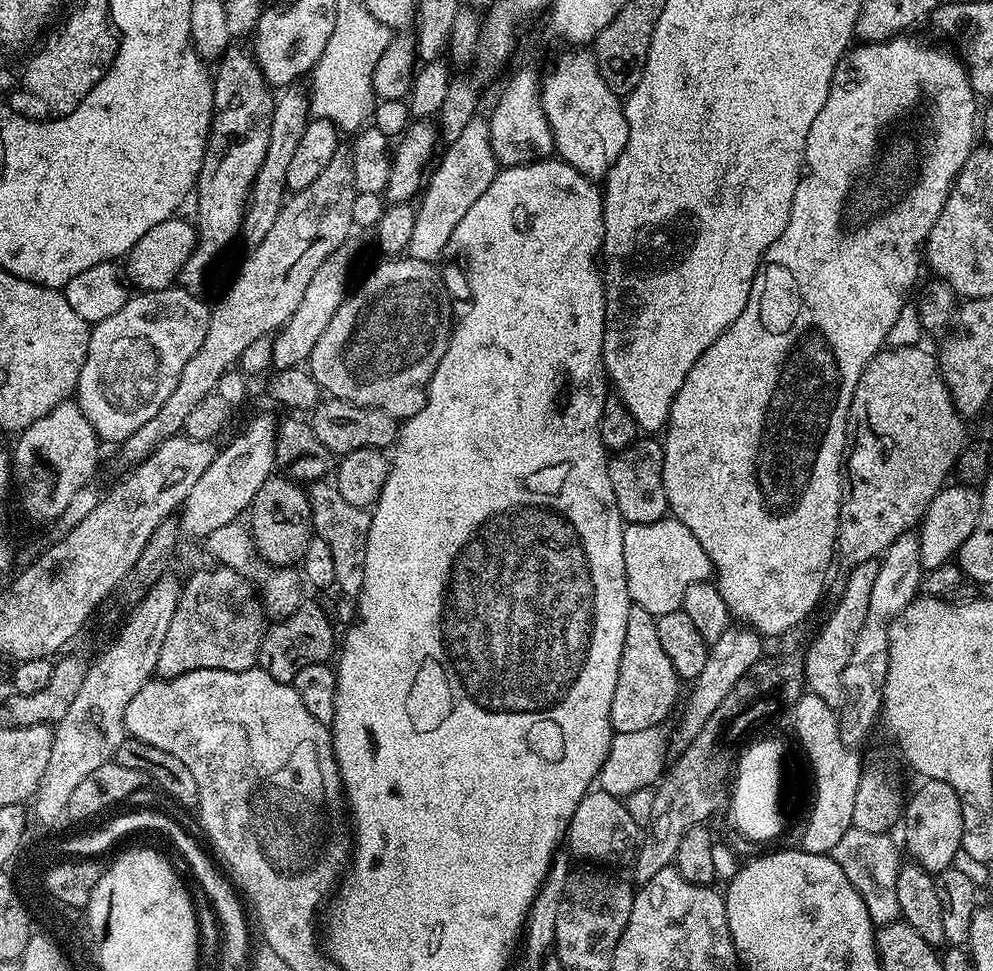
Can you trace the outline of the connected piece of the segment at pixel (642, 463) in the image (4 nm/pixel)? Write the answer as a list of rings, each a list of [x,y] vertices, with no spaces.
[[[638,438],[626,446],[626,450],[615,453],[609,459],[610,490],[614,490],[614,502],[618,502],[618,510],[625,525],[658,522],[669,515],[668,499],[662,482],[663,461],[664,445],[656,438]]]

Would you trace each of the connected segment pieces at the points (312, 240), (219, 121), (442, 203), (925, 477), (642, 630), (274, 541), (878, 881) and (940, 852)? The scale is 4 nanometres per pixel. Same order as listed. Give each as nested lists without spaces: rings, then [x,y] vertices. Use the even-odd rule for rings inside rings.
[[[338,150],[334,158],[330,158],[326,170],[322,170],[306,190],[293,192],[285,199],[284,208],[278,218],[274,218],[274,226],[270,226],[266,238],[247,253],[248,257],[241,262],[228,293],[214,304],[210,330],[206,330],[206,338],[202,346],[198,346],[194,358],[182,366],[178,386],[170,390],[170,398],[162,402],[158,414],[154,414],[150,422],[138,426],[134,434],[123,440],[120,456],[129,460],[129,465],[141,464],[162,446],[162,442],[181,435],[191,411],[202,398],[215,393],[218,378],[239,361],[242,350],[246,350],[250,342],[269,337],[284,327],[290,314],[298,310],[298,302],[302,302],[302,294],[310,278],[314,278],[314,270],[318,270],[334,250],[345,247],[347,240],[344,239],[354,232],[352,219],[356,193],[351,155]]]
[[[233,46],[225,50],[214,68],[212,82],[212,125],[208,131],[208,145],[202,158],[202,170],[196,179],[194,189],[194,201],[200,211],[198,219],[198,239],[196,248],[192,252],[184,271],[183,279],[200,280],[208,272],[208,267],[216,260],[216,255],[223,248],[228,248],[232,243],[237,243],[240,227],[244,221],[244,207],[248,205],[248,195],[252,189],[254,178],[258,170],[262,168],[262,158],[266,158],[266,146],[270,146],[270,122],[274,114],[273,89],[268,79],[262,74],[262,70],[256,64],[255,55],[248,52],[244,46]]]
[[[483,117],[472,118],[457,141],[447,145],[444,152],[440,166],[429,175],[416,206],[414,229],[407,250],[407,255],[414,260],[439,261],[444,248],[452,241],[458,222],[490,186],[498,171],[496,156],[490,146],[489,126]]]
[[[913,346],[910,348],[885,347],[876,353],[871,362],[862,370],[862,378],[858,378],[858,386],[854,390],[852,399],[852,410],[848,422],[850,433],[850,447],[846,452],[846,491],[840,501],[840,521],[836,531],[836,552],[848,563],[848,566],[855,566],[867,560],[876,560],[884,555],[884,552],[899,536],[905,535],[910,529],[919,525],[924,512],[930,506],[930,502],[937,496],[940,489],[945,487],[947,476],[953,475],[956,467],[956,459],[960,457],[960,452],[964,449],[966,437],[964,437],[964,424],[956,407],[952,404],[952,399],[948,393],[946,382],[940,373],[940,366],[935,355],[932,356],[924,349],[924,346]]]
[[[632,604],[626,618],[626,640],[622,642],[622,660],[618,662],[618,684],[614,686],[614,702],[610,702],[610,722],[613,733],[637,733],[638,730],[659,729],[676,704],[682,681],[670,666],[658,642],[656,617],[642,606]]]
[[[273,474],[266,482],[262,482],[258,494],[254,494],[246,524],[251,531],[256,553],[265,564],[272,564],[275,568],[299,565],[314,535],[307,491],[297,481],[283,474]]]
[[[848,828],[846,834],[838,840],[838,845],[831,850],[831,858],[841,867],[851,885],[858,890],[866,902],[867,912],[873,925],[883,926],[895,923],[899,919],[900,907],[897,896],[897,874],[902,863],[892,836],[865,830]]]
[[[925,779],[916,793],[907,797],[902,817],[904,844],[908,847],[911,863],[933,874],[952,867],[954,854],[961,850],[964,819],[962,806],[954,786],[941,780]]]

